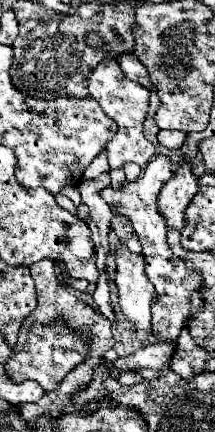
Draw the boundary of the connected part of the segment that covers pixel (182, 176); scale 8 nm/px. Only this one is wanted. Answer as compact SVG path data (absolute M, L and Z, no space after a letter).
M181 160L175 168L175 176L171 176L171 180L159 192L159 210L163 212L169 228L175 228L179 232L183 230L183 212L197 190L199 184L191 170L191 164Z

